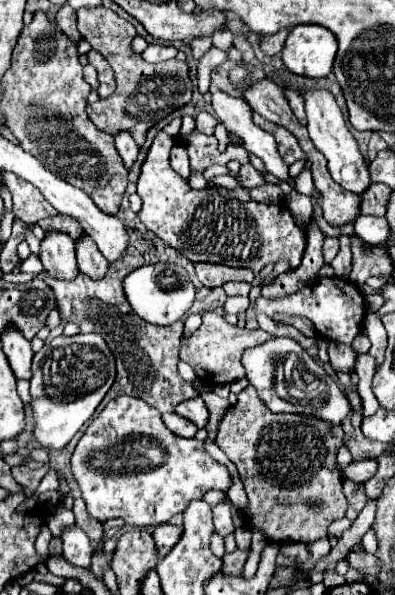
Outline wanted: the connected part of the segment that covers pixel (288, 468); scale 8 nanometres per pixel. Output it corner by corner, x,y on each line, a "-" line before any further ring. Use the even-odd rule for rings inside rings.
246,387
236,405
232,405
220,421
216,445
226,453
226,457
236,465
242,475
244,489
248,493
248,519
256,525
272,543
310,543
328,533
328,525
346,515
346,497
342,493
340,471
336,463
336,453
344,443
342,425
332,425
320,417
296,415
296,413
272,413
262,405
254,389
-
310,501
320,501
318,507
310,507

